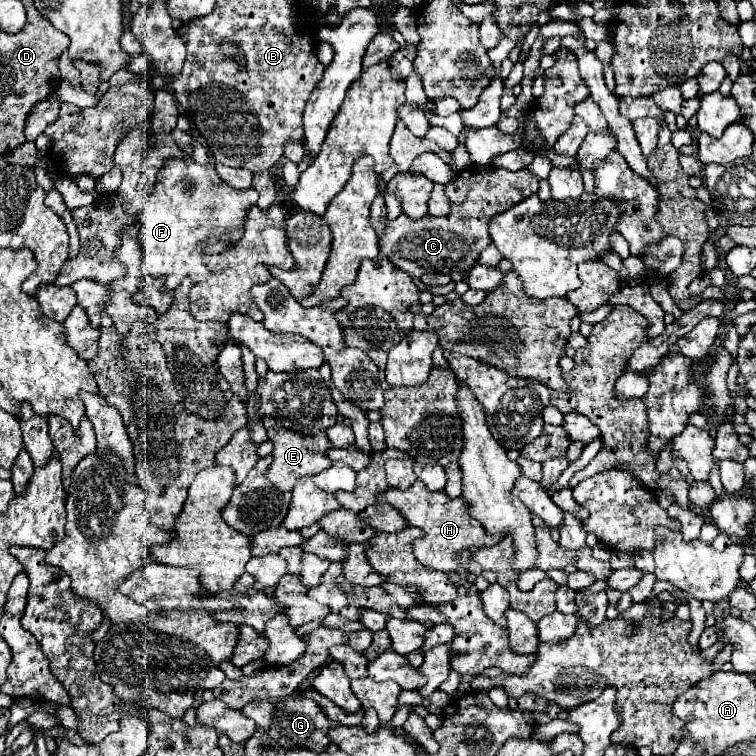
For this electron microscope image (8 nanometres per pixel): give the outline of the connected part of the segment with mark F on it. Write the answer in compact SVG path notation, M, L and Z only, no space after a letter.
M171 157L157 173L155 191L147 197L147 205L141 215L141 229L137 231L137 241L143 253L143 271L155 277L165 277L165 287L175 289L183 277L191 277L193 283L205 281L209 271L201 259L201 239L205 235L223 237L211 241L207 253L219 253L225 249L227 241L237 241L241 237L243 217L247 209L257 203L255 189L235 189L221 181L213 163L189 163L179 157Z

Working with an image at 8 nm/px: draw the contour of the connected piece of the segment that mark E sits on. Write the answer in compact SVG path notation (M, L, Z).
M273 427L273 429L269 429L269 441L273 443L273 453L271 453L273 463L269 465L265 477L279 491L291 491L293 485L297 483L297 479L301 479L305 475L317 475L331 465L331 461L327 461L327 455L325 455L325 451L331 447L325 433L299 435L299 433L289 433L283 427Z

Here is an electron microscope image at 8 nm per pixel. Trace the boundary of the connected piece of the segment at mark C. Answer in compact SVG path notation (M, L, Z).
M469 165L459 171L449 185L445 185L445 193L453 203L451 213L447 217L425 215L417 221L401 213L397 219L389 219L379 243L381 253L413 277L421 277L427 271L451 275L471 269L479 253L491 243L487 231L489 219L531 197L537 189L539 181L527 169L509 171L493 165Z

